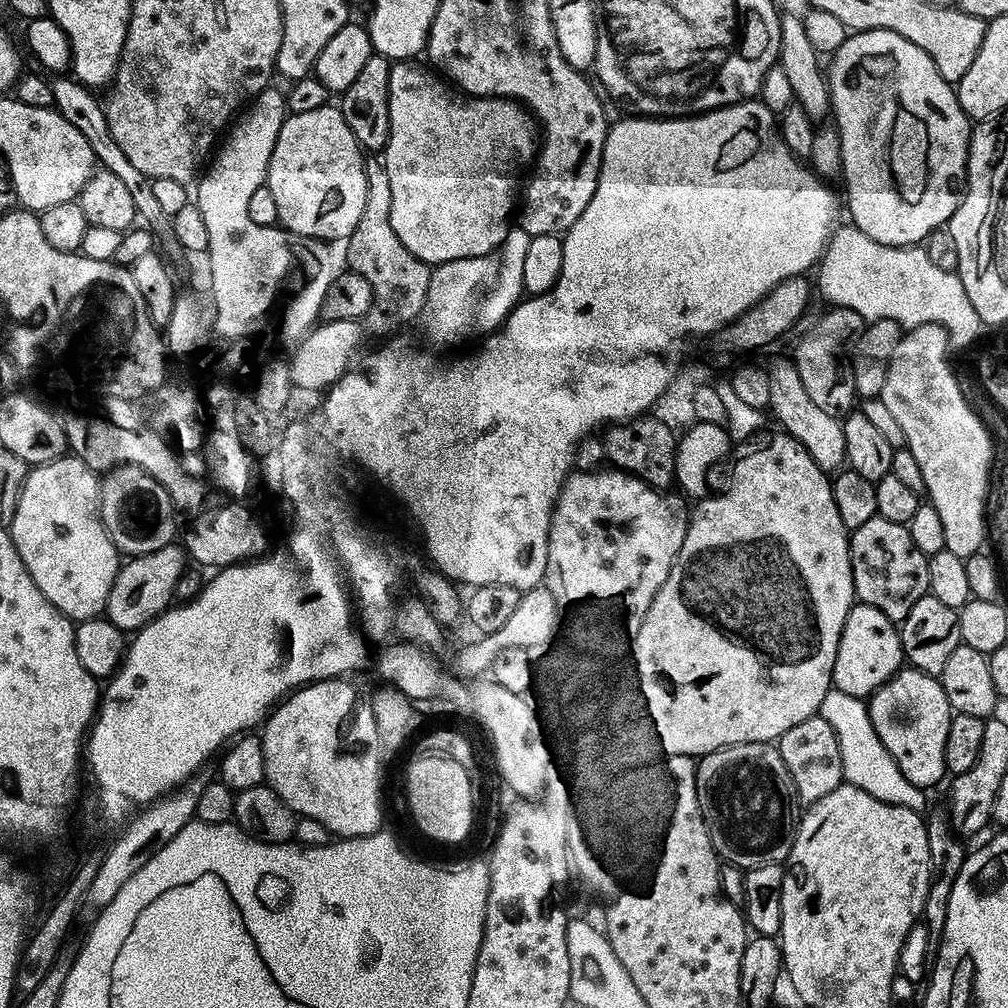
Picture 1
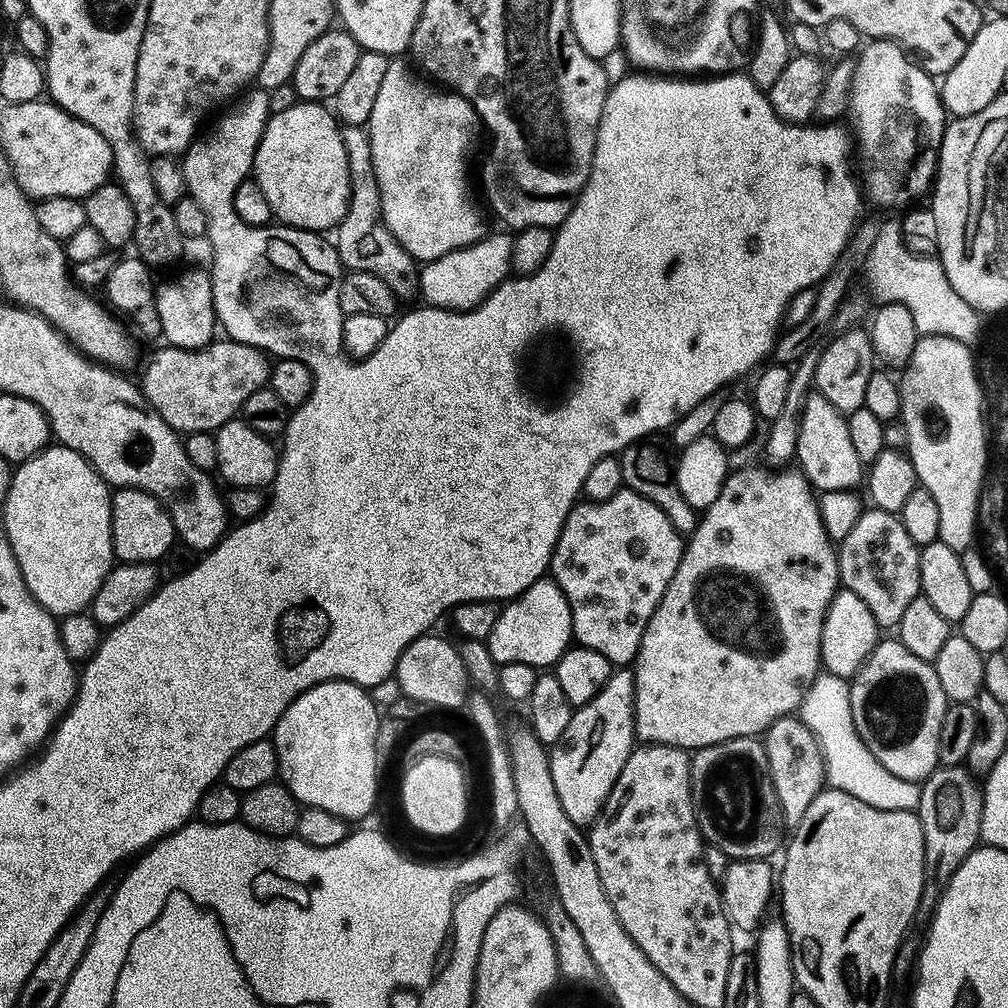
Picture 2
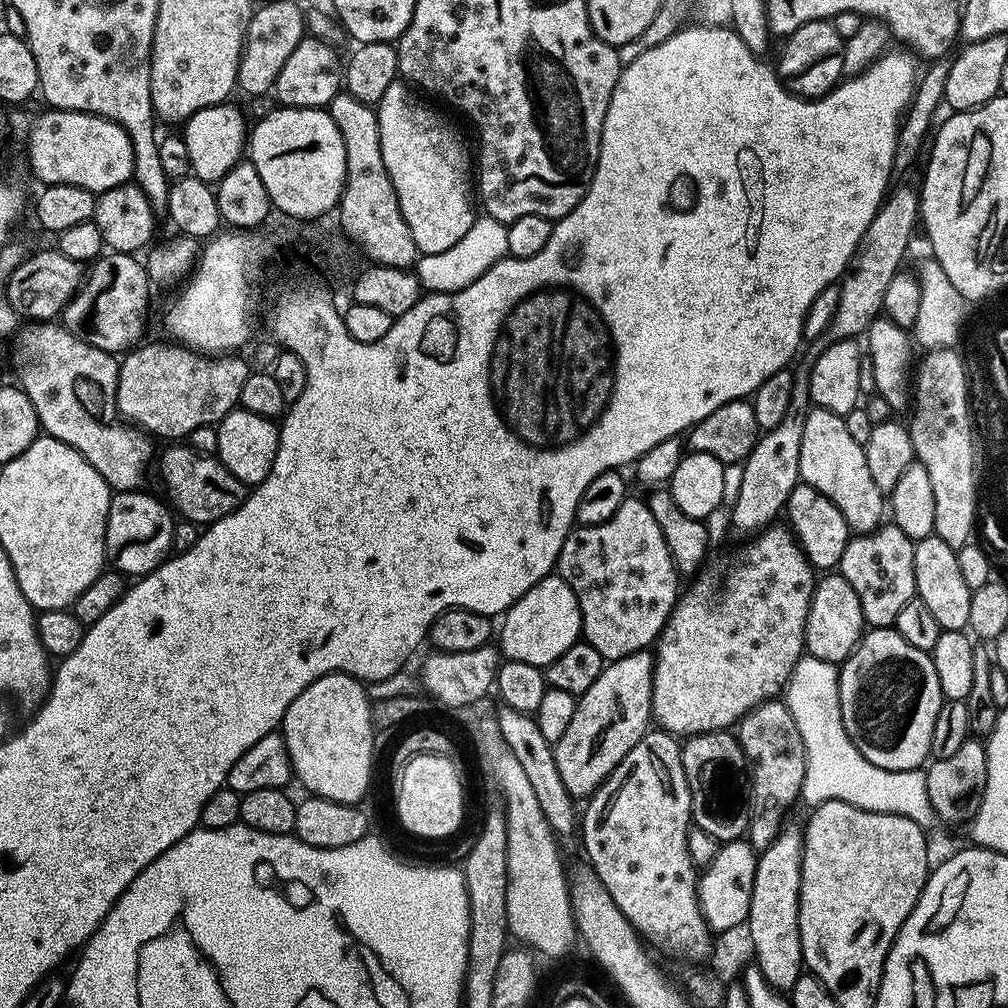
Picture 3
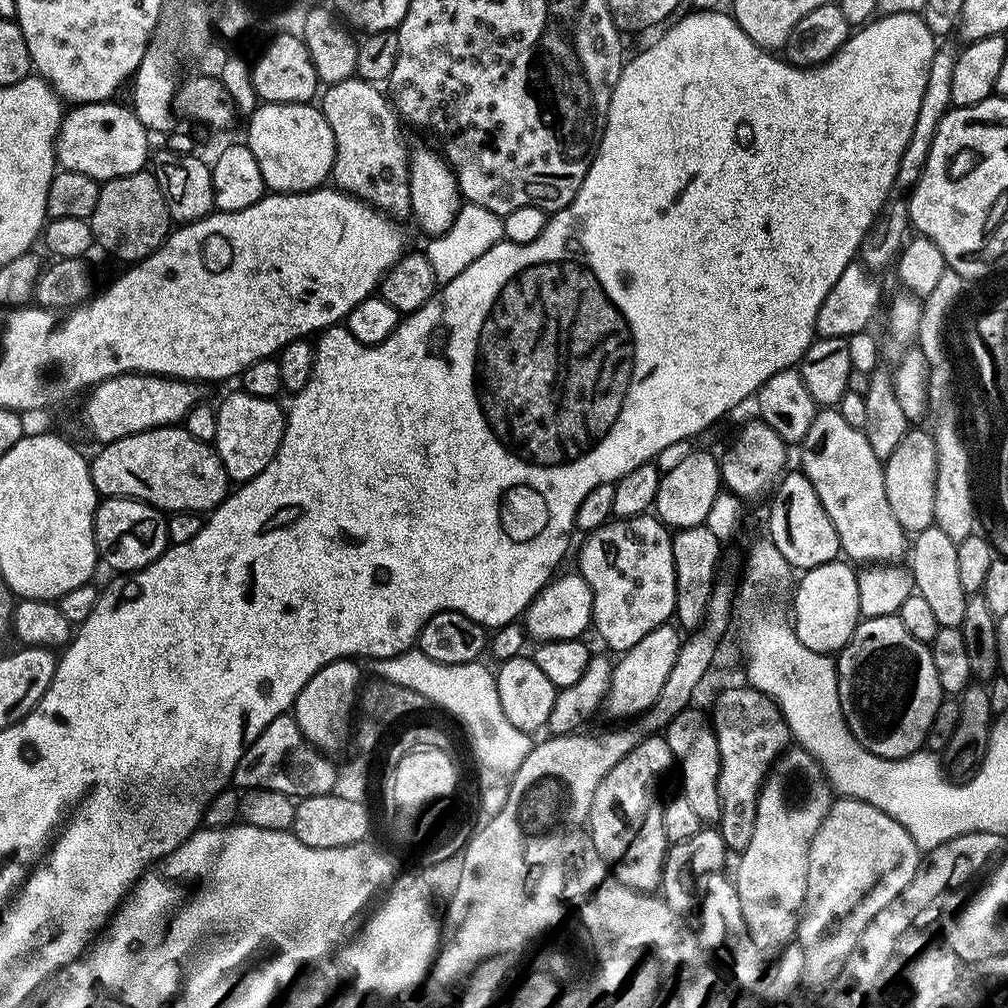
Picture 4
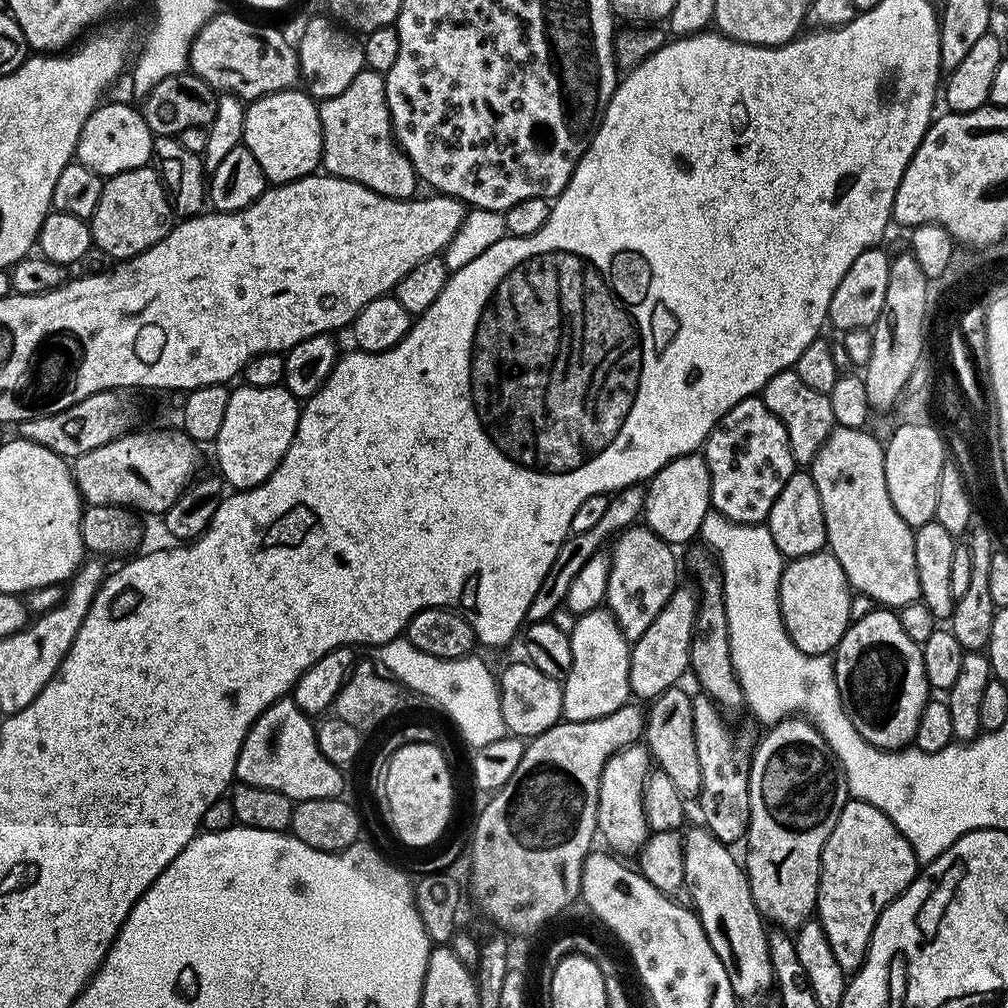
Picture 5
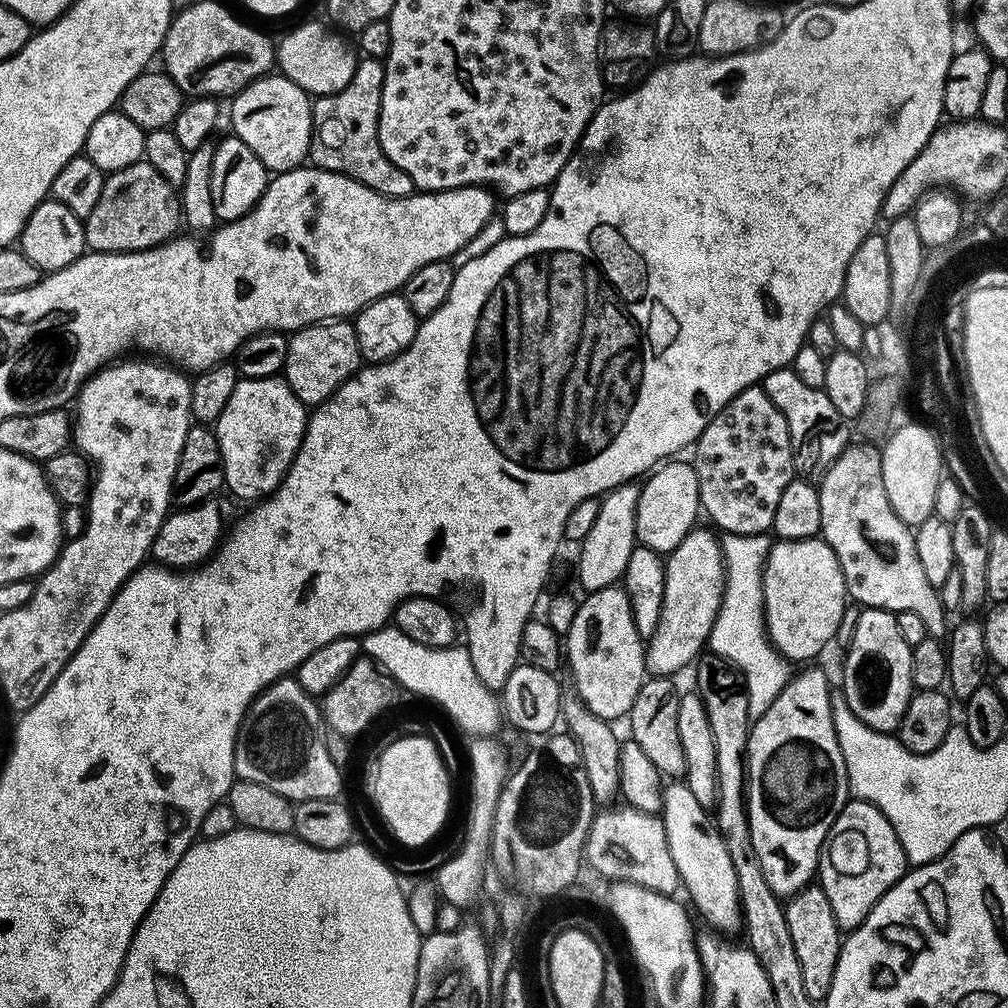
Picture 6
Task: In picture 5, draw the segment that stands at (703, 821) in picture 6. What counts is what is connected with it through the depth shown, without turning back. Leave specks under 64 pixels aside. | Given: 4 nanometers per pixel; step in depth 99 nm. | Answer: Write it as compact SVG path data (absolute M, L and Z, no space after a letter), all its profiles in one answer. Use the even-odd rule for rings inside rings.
M703 826L692 828L682 836L683 843L683 883L688 884L692 895L691 907L700 918L714 954L726 966L730 986L737 997L756 996L773 987L770 950L766 921L760 915L752 897L747 871L732 857L733 849L714 838L714 834Z

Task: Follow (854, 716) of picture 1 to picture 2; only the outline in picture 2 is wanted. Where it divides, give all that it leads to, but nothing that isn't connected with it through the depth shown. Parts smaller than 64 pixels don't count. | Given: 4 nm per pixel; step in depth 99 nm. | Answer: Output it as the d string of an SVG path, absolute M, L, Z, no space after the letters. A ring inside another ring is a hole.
M829 672L817 675L816 679L809 684L808 691L804 693L804 700L798 709L800 719L804 721L804 725L811 730L814 738L820 744L824 755L824 775L827 787L837 788L846 794L854 794L854 798L858 798L878 810L913 811L920 803L920 784L917 781L903 780L890 774L890 770L886 770L886 766L882 766L882 762L878 762L878 758L874 758L874 754L870 754L870 750L864 745L862 738L858 738L858 730L854 730L852 725L848 686L849 681L843 676L835 676Z

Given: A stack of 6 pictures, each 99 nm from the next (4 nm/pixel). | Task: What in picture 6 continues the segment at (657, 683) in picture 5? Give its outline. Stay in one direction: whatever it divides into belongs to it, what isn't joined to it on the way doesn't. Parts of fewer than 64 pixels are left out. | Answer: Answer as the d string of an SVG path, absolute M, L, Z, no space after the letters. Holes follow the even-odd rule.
M697 526L673 552L667 553L658 630L647 637L644 653L644 663L652 676L675 677L675 672L691 665L705 651L724 597L723 550L717 533L712 532Z

